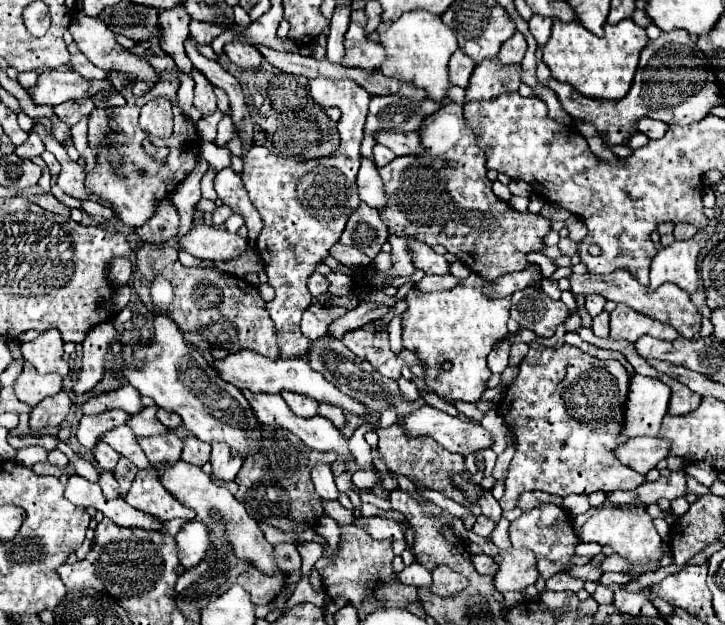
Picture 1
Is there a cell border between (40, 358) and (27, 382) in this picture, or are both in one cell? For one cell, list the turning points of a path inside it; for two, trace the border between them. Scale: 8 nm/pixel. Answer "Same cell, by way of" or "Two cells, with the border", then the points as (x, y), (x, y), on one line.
Two cells, with the border (25, 361), (31, 363), (36, 368), (36, 371), (38, 371), (39, 375), (60, 374), (61, 377), (63, 377), (63, 379)

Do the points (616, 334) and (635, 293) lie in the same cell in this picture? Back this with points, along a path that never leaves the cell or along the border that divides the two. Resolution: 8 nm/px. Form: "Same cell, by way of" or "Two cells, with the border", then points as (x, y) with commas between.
Two cells, with the border (618, 304), (623, 303), (634, 309), (634, 311), (642, 313), (642, 315), (647, 315), (652, 319), (672, 325), (679, 333), (679, 336)

